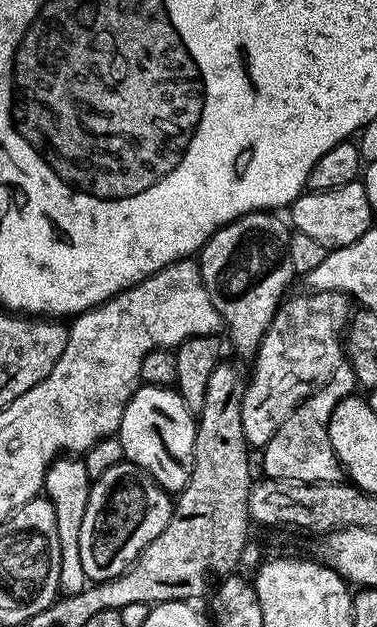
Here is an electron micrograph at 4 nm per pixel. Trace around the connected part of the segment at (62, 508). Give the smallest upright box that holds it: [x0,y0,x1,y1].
[44,454,92,596]

